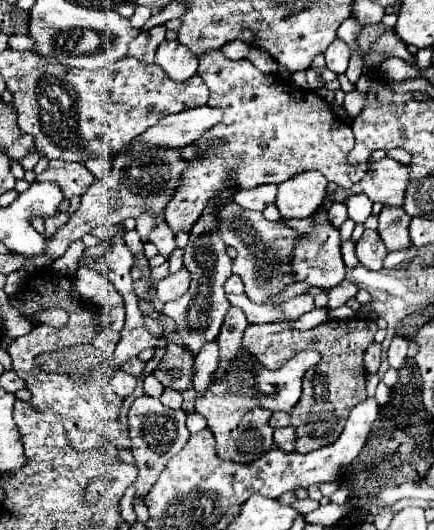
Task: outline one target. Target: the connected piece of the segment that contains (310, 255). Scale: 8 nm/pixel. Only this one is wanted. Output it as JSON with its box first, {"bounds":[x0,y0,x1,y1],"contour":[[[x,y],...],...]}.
{"bounds":[290,208,346,290],"contour":[[[320,208],[310,218],[314,222],[312,232],[302,234],[294,242],[294,248],[292,248],[292,258],[290,258],[292,280],[294,282],[306,282],[308,286],[316,286],[316,288],[324,288],[324,290],[334,288],[344,280],[344,272],[346,272],[346,266],[344,266],[342,254],[340,254],[340,234],[330,224],[326,208]]]}

